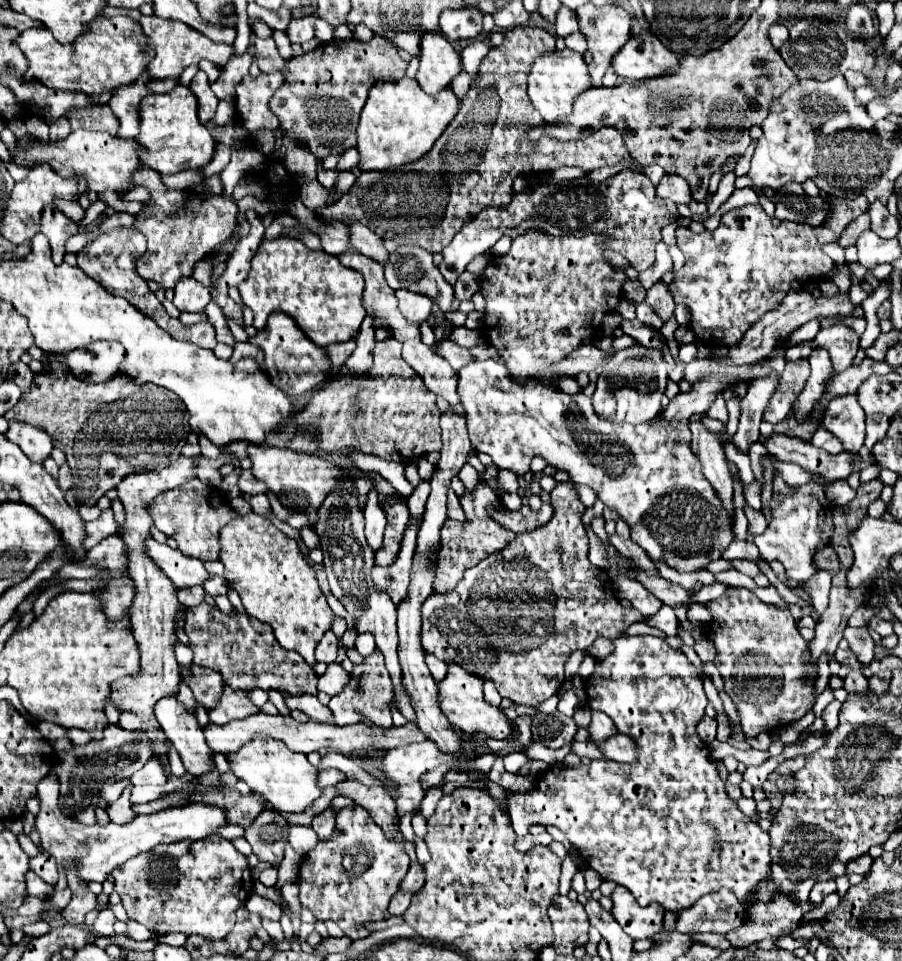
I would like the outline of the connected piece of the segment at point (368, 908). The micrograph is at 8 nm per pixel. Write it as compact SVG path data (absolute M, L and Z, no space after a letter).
M345 806L337 812L337 824L329 840L319 842L301 864L301 906L309 908L317 920L333 920L341 928L383 920L391 896L407 874L409 862L403 846L387 838L365 808Z

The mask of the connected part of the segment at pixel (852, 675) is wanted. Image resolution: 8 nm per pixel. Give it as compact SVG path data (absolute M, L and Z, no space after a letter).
M849 670L849 674L845 676L845 686L847 692L863 692L867 694L869 686L867 686L867 678L861 670Z

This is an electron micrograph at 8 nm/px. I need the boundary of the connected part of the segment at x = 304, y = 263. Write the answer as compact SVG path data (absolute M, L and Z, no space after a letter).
M281 236L277 240L263 240L261 242L261 246L251 262L251 270L249 270L247 280L239 284L239 294L241 294L243 304L247 304L253 310L253 316L255 316L253 326L257 330L261 330L265 326L267 316L271 312L285 312L297 322L297 326L307 334L307 338L311 342L325 348L333 342L347 342L357 336L363 316L367 314L361 304L363 288L365 288L363 276L359 272L355 272L353 268L345 268L337 256L331 256L323 250L309 250L303 242Z

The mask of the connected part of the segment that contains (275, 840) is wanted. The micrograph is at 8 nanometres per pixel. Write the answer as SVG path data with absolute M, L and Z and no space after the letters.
M263 810L245 830L245 840L251 844L253 854L259 858L259 862L279 866L283 860L289 828L289 822L279 812Z

